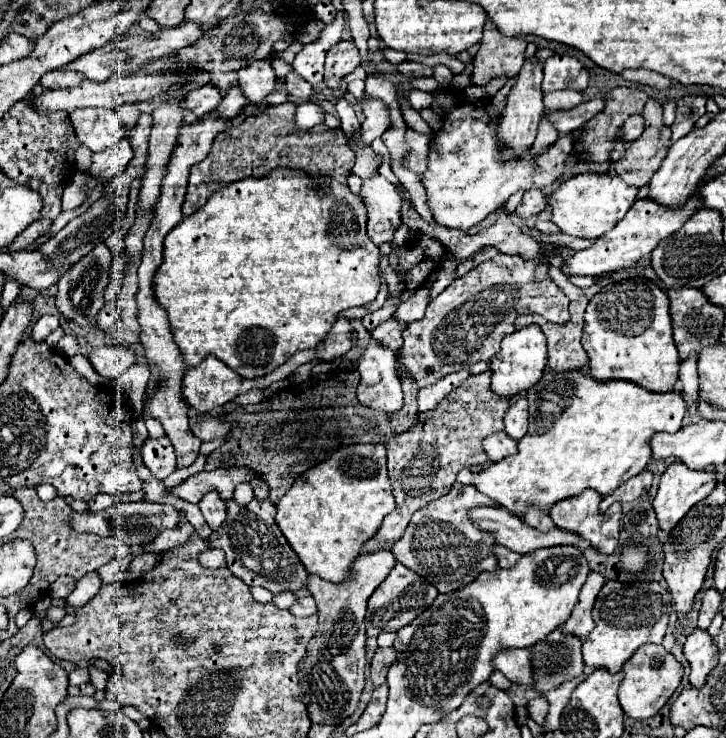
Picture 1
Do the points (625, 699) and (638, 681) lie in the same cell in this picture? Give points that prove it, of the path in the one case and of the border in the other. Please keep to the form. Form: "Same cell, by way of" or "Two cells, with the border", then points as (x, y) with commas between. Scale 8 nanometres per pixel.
Same cell, by way of (631, 690)

